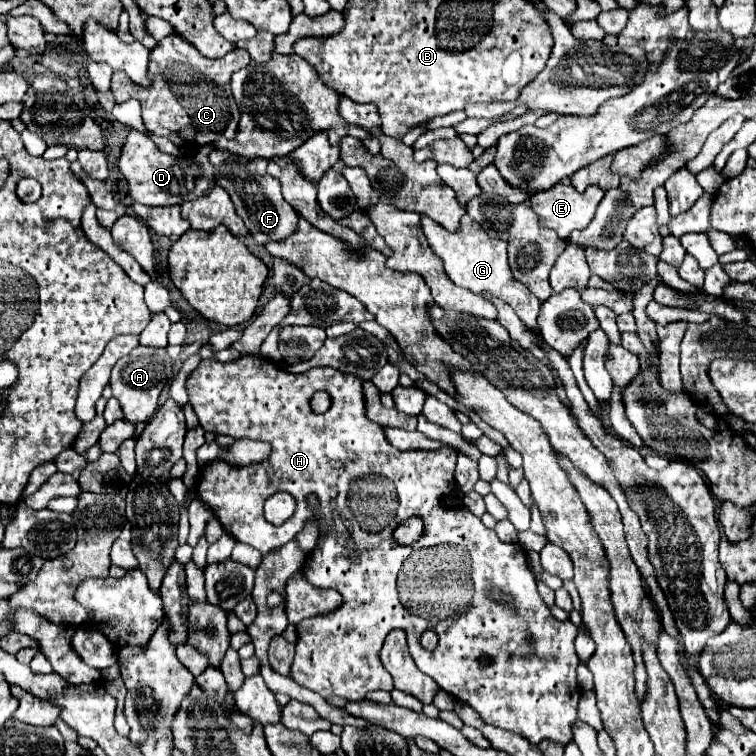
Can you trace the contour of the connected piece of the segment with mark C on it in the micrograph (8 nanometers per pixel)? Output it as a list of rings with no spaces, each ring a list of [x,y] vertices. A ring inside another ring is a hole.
[[[172,34],[164,38],[150,54],[148,76],[152,86],[142,88],[130,82],[126,74],[114,72],[112,94],[116,102],[136,98],[142,104],[142,120],[150,132],[158,136],[172,136],[172,142],[178,148],[186,148],[188,144],[188,148],[194,150],[216,142],[220,136],[234,140],[240,110],[230,94],[230,76],[234,70],[248,66],[250,60],[250,54],[240,48],[234,48],[220,60],[210,60],[202,56],[190,42]]]

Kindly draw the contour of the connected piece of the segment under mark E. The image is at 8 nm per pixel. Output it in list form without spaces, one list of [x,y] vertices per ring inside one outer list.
[[[558,182],[550,190],[536,192],[530,202],[540,222],[566,240],[572,230],[584,230],[590,224],[602,196],[604,192],[598,186],[580,194],[572,184]]]

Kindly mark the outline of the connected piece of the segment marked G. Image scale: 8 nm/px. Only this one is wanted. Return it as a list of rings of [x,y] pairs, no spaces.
[[[468,214],[462,218],[462,228],[458,232],[448,232],[446,228],[442,228],[440,224],[432,222],[428,216],[422,216],[422,230],[428,238],[430,248],[434,250],[436,256],[442,258],[446,274],[452,282],[456,282],[462,288],[472,290],[474,294],[492,294],[494,298],[504,300],[506,304],[510,304],[516,314],[522,318],[522,322],[530,328],[536,326],[536,318],[540,312],[540,300],[534,298],[534,294],[530,292],[530,288],[522,282],[518,282],[508,266],[508,256],[506,256],[506,242],[504,240],[496,240],[490,238],[484,228],[474,222]]]

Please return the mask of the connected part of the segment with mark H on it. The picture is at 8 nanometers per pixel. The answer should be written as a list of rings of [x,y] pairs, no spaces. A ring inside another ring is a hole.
[[[260,354],[240,356],[232,362],[206,358],[186,382],[186,390],[190,396],[188,402],[206,432],[218,432],[234,439],[266,440],[272,446],[270,456],[258,464],[238,468],[224,462],[212,462],[200,470],[198,498],[212,508],[228,534],[232,534],[238,542],[254,546],[260,554],[268,554],[300,534],[300,526],[304,526],[308,520],[316,518],[320,522],[318,544],[308,554],[308,562],[304,564],[302,574],[316,588],[338,590],[344,602],[338,610],[306,618],[296,626],[298,642],[296,656],[290,668],[292,680],[304,688],[322,694],[324,698],[334,694],[346,700],[362,700],[372,690],[390,692],[392,678],[382,666],[378,654],[384,638],[394,628],[402,628],[408,634],[410,654],[416,666],[424,674],[434,678],[436,684],[452,694],[458,702],[472,706],[486,724],[520,734],[530,744],[538,744],[546,738],[566,746],[568,742],[572,742],[572,724],[576,722],[578,700],[582,696],[576,680],[576,666],[580,664],[574,652],[576,628],[572,626],[572,622],[560,622],[550,614],[550,608],[542,602],[536,590],[534,574],[528,568],[526,552],[520,544],[500,542],[496,532],[488,530],[482,520],[474,516],[466,506],[446,506],[448,502],[444,500],[452,500],[458,494],[458,486],[454,480],[456,452],[452,448],[406,452],[394,448],[386,440],[384,428],[368,420],[364,414],[362,382],[364,380],[356,374],[342,374],[340,370],[328,366],[292,374]],[[316,390],[328,390],[332,396],[332,406],[324,414],[314,414],[310,410],[308,402]],[[280,490],[296,498],[296,512],[282,526],[274,526],[266,522],[262,508],[264,502]],[[310,494],[318,498],[316,512],[308,508]],[[410,516],[418,516],[426,524],[426,540],[418,542],[436,546],[442,546],[442,542],[450,542],[450,546],[462,546],[462,550],[470,554],[470,574],[474,574],[474,582],[486,582],[486,598],[474,596],[476,600],[466,610],[462,610],[458,618],[442,620],[442,610],[428,608],[426,600],[418,600],[418,594],[414,590],[410,590],[410,594],[398,594],[398,574],[402,574],[400,568],[408,558],[408,546],[398,544],[392,534],[394,526]],[[490,592],[504,594],[506,602],[494,604],[492,600],[488,600]],[[428,628],[434,628],[440,638],[434,652],[424,650],[418,642],[422,630]]]

